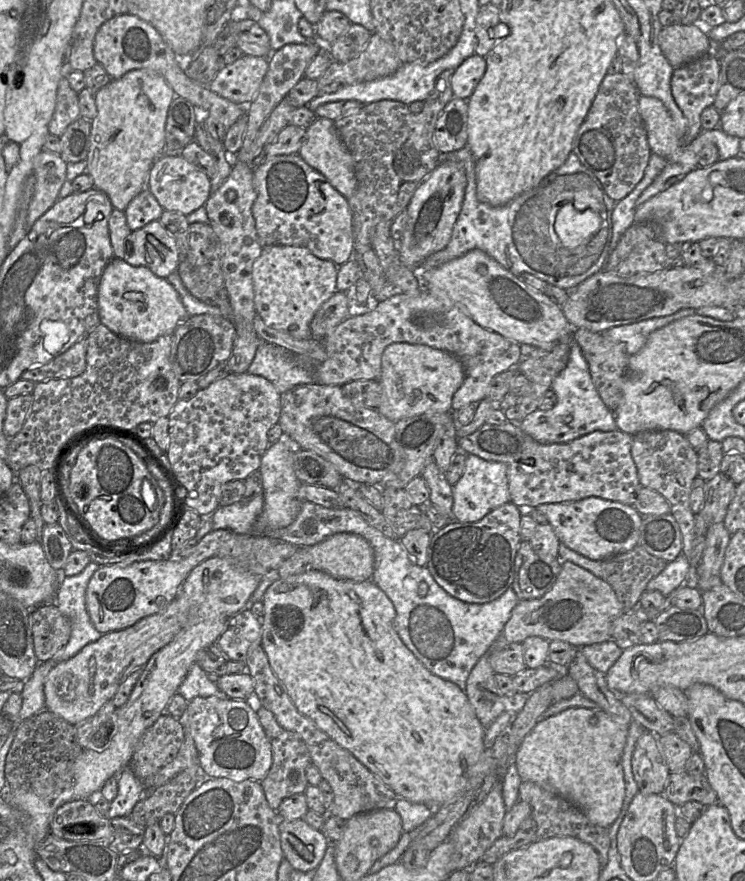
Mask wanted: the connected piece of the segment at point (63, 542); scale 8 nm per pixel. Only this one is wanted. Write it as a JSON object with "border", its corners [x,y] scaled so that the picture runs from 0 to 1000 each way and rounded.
{"border":[[[60,595],[56,604],[56,621],[66,640],[82,649],[98,620],[81,595]]]}

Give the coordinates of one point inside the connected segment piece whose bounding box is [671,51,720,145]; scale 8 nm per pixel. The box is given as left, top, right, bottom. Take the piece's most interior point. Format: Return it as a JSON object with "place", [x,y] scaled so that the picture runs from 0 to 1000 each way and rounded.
{"place":[932,98]}

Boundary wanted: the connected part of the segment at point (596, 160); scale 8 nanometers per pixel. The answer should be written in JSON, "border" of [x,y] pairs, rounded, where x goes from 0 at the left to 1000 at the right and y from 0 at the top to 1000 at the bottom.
{"border":[[[835,82],[815,83],[769,160],[768,173],[797,198],[811,218],[826,229],[839,225],[859,207],[875,174],[870,165],[866,142],[856,124],[858,109],[852,95],[839,84]]]}

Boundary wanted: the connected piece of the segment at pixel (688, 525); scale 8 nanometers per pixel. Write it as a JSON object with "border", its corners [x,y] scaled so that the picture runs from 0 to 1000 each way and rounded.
{"border":[[[905,488],[862,489],[850,495],[847,516],[862,553],[887,561],[899,573],[899,583],[907,590],[915,608],[915,629],[926,636],[933,605],[933,583],[926,578],[925,563],[930,545],[937,541],[936,513],[919,494]]]}

